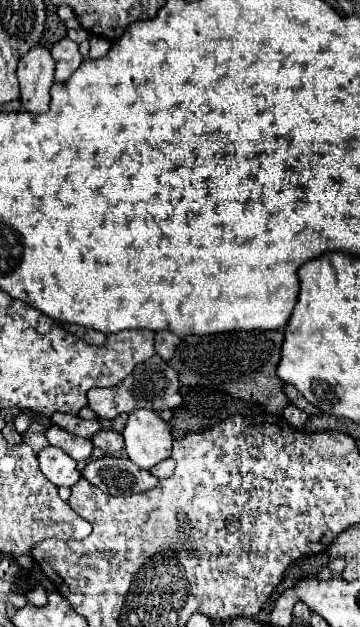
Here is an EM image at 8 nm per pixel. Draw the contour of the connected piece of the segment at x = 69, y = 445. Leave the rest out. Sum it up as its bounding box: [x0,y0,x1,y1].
[45,425,93,461]

